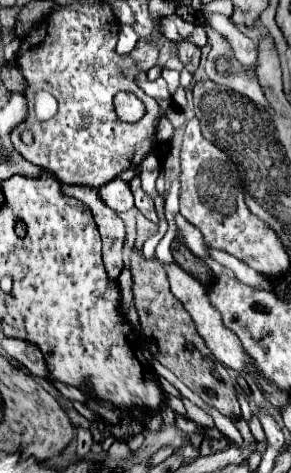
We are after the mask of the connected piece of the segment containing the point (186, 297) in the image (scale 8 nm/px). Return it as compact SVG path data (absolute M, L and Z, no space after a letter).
M168 264L168 266L164 266L164 270L166 270L168 282L170 282L172 294L184 304L184 308L186 308L188 314L192 316L192 320L194 320L194 324L196 324L196 328L198 328L198 334L204 338L206 346L212 350L212 354L214 354L224 366L228 366L228 368L232 368L232 370L236 370L236 372L242 374L242 370L246 368L246 364L250 362L250 358L248 358L246 352L242 350L240 340L236 338L236 334L230 332L230 330L222 324L222 316L210 306L206 288L204 288L194 276L190 276L188 272L184 272L178 264Z

